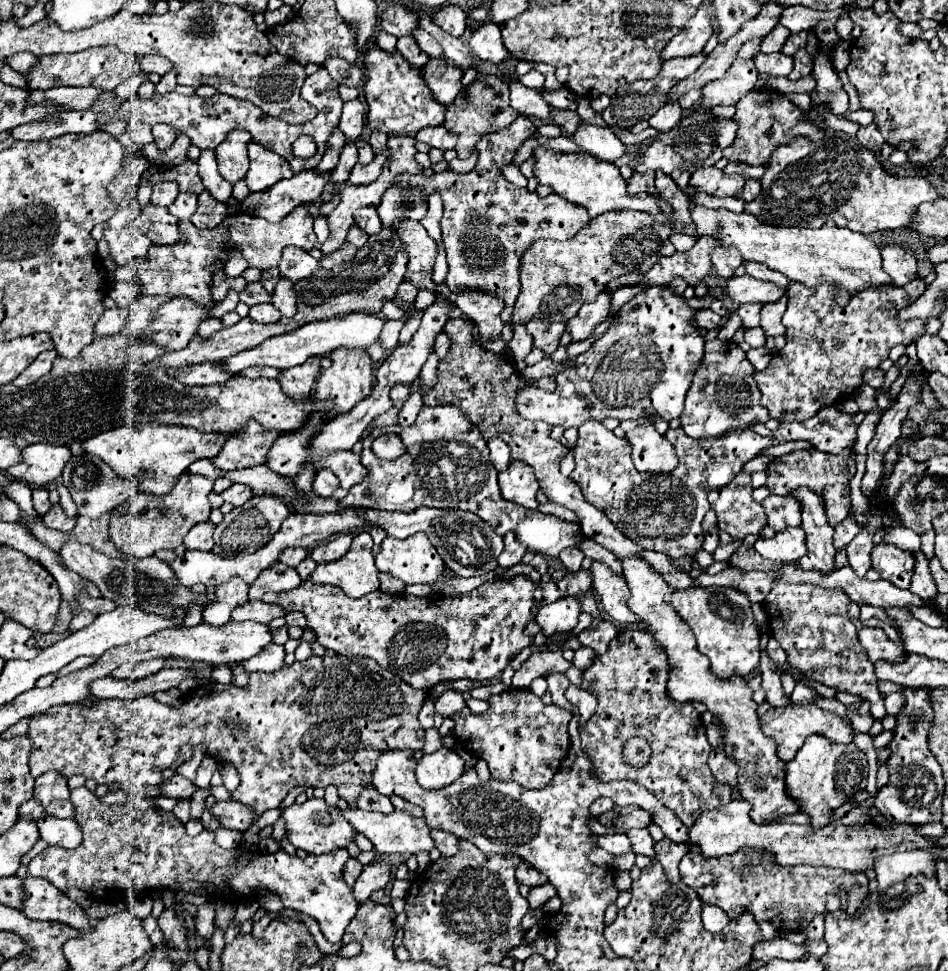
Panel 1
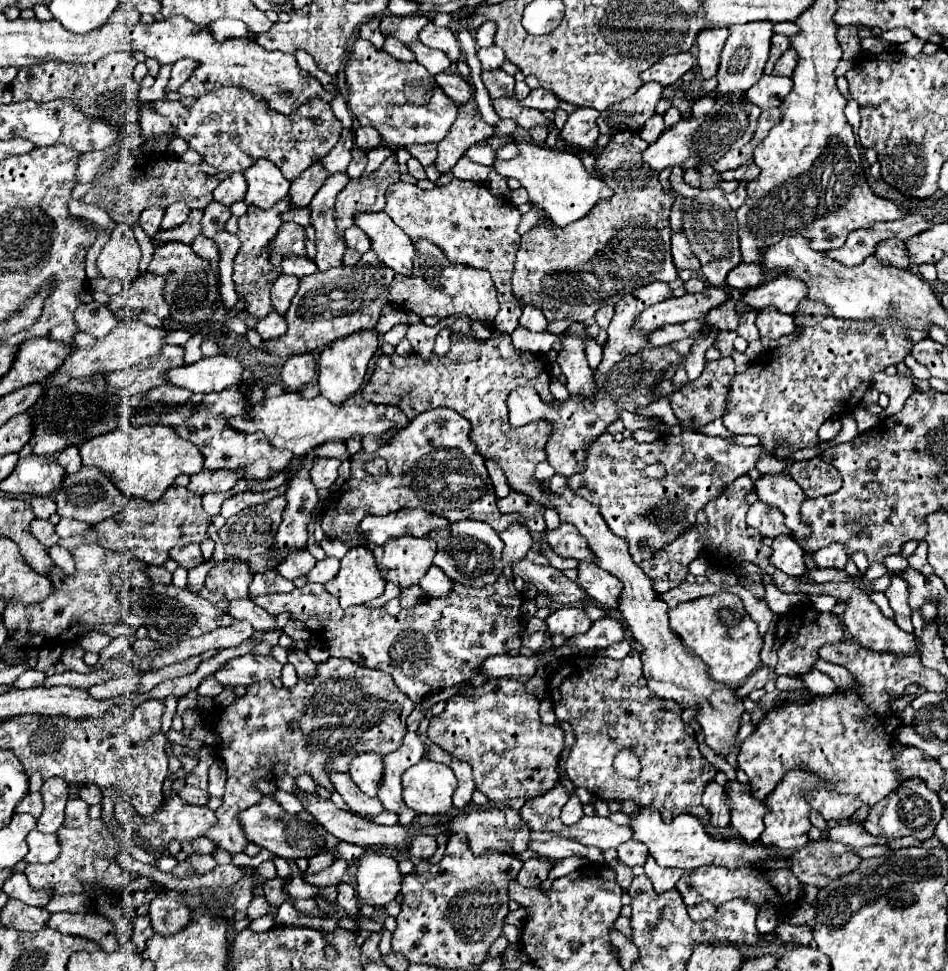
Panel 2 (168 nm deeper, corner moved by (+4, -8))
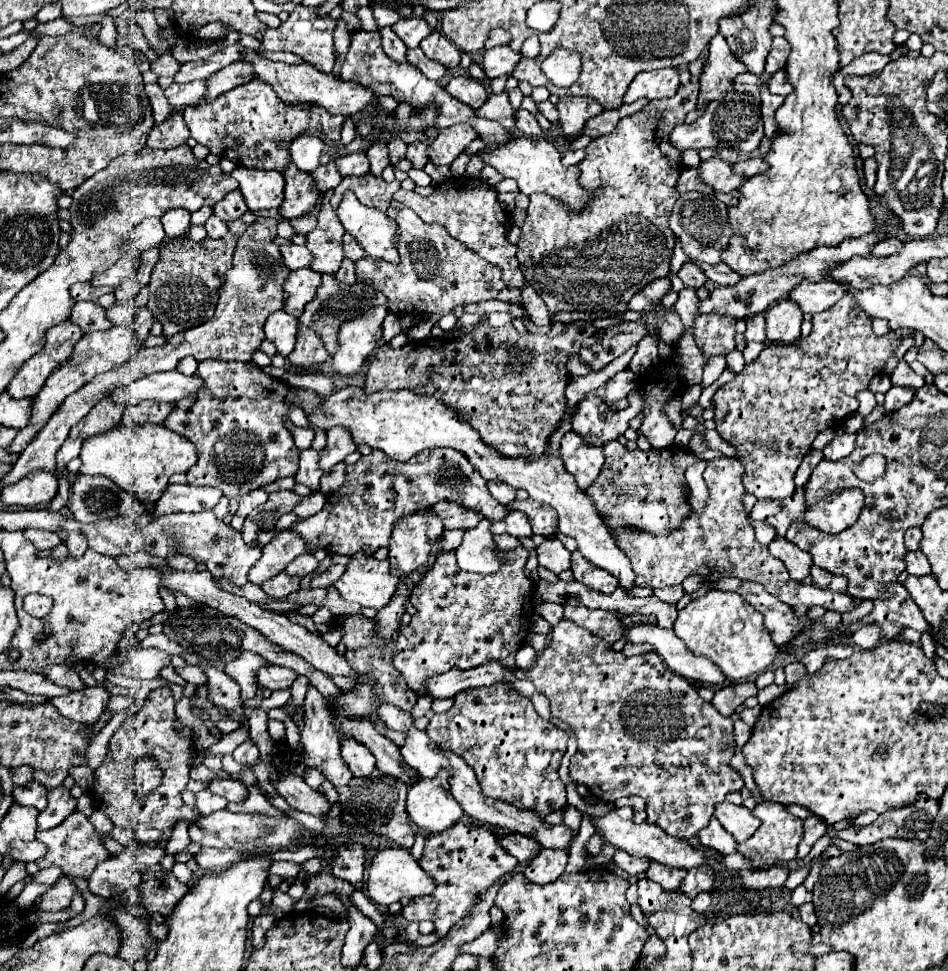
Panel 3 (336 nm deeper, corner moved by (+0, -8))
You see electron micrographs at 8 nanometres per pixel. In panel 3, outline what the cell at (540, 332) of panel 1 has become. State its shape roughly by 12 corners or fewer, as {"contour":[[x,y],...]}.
{"contour":[[530,284],[522,288],[522,302],[536,326],[550,322],[550,312]]}

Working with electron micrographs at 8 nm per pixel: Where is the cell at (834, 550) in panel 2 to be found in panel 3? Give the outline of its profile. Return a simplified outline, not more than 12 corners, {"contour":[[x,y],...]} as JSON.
{"contour":[[812,566],[810,576],[816,588],[828,588],[832,574]]}

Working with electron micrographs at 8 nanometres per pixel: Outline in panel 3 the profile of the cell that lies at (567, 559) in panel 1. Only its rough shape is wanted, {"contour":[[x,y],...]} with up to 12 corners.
{"contour":[[546,538],[536,548],[538,564],[554,574],[570,568],[570,552]]}

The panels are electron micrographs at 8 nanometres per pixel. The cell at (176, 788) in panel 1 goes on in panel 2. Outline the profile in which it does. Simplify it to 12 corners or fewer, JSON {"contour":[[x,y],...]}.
{"contour":[[184,786],[178,792],[188,804],[204,806],[208,792],[196,786]]}

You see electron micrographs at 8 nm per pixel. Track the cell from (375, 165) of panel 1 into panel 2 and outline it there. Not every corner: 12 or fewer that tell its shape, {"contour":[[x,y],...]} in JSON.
{"contour":[[386,146],[368,150],[364,176],[376,172],[390,154]]}

